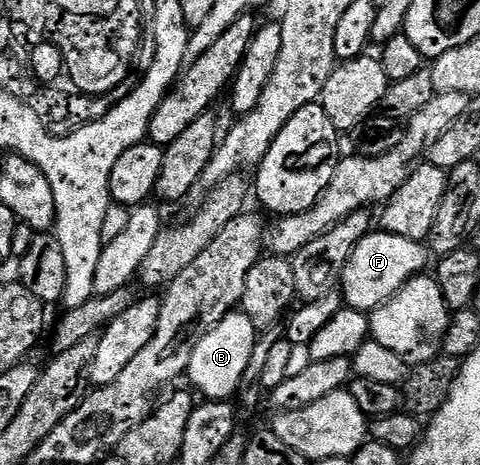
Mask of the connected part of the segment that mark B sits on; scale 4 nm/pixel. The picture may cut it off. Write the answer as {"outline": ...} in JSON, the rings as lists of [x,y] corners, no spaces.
{"outline":[[[234,309],[223,317],[195,345],[187,372],[190,379],[209,399],[229,399],[238,394],[243,373],[247,373],[247,361],[257,344],[259,329],[244,311]]]}

